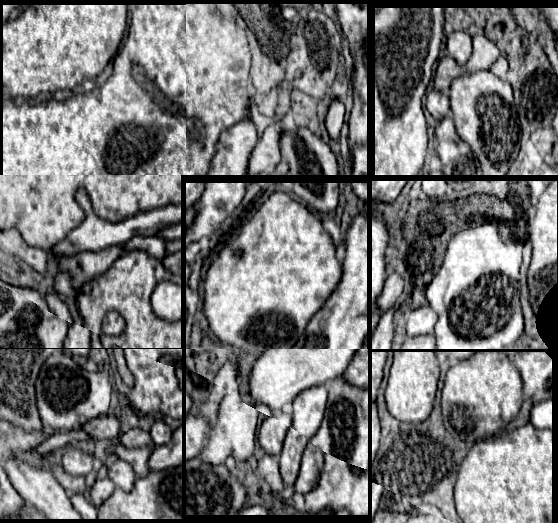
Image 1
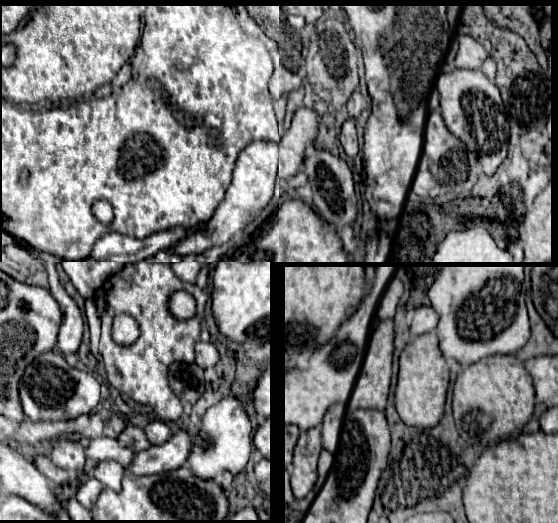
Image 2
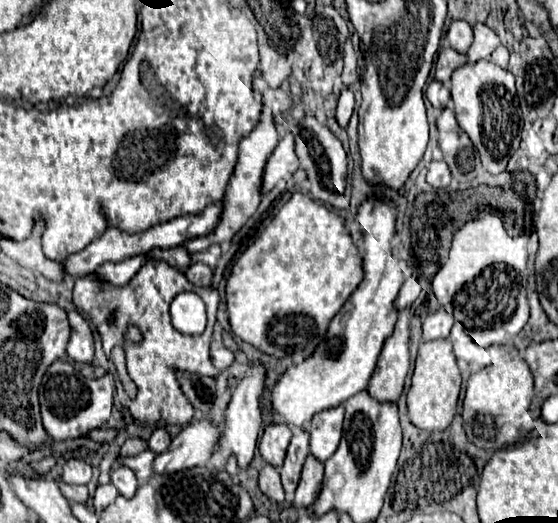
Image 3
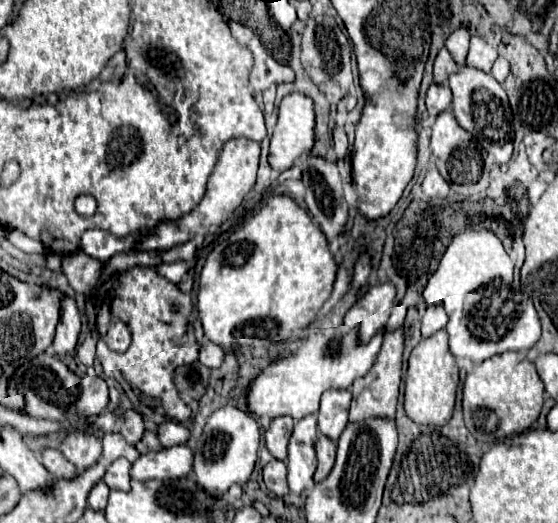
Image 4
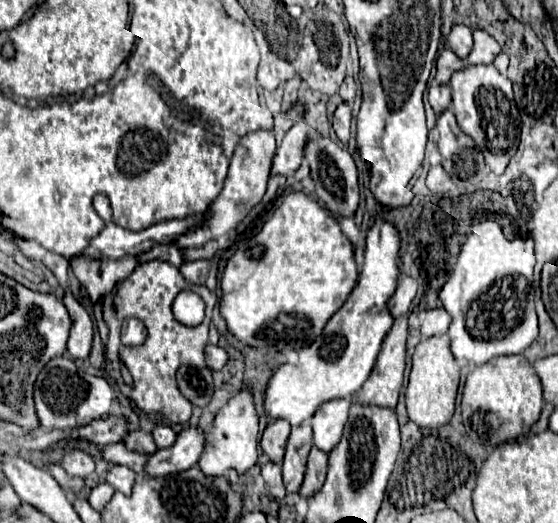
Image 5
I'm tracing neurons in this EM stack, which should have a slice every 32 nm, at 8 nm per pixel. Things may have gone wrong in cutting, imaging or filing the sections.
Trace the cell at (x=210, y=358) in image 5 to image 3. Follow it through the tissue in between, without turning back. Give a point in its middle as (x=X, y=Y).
(x=222, y=358)

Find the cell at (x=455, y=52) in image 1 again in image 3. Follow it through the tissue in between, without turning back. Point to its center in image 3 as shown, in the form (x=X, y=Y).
(x=460, y=35)

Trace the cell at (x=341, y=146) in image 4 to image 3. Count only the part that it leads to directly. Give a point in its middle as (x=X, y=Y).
(x=346, y=106)

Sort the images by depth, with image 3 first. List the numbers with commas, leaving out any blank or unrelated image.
3, 1, 5, 2, 4

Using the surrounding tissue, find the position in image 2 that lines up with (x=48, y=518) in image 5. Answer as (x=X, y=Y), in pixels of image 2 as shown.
(x=37, y=513)

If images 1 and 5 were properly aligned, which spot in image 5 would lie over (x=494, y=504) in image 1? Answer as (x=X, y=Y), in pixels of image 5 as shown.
(x=515, y=509)

